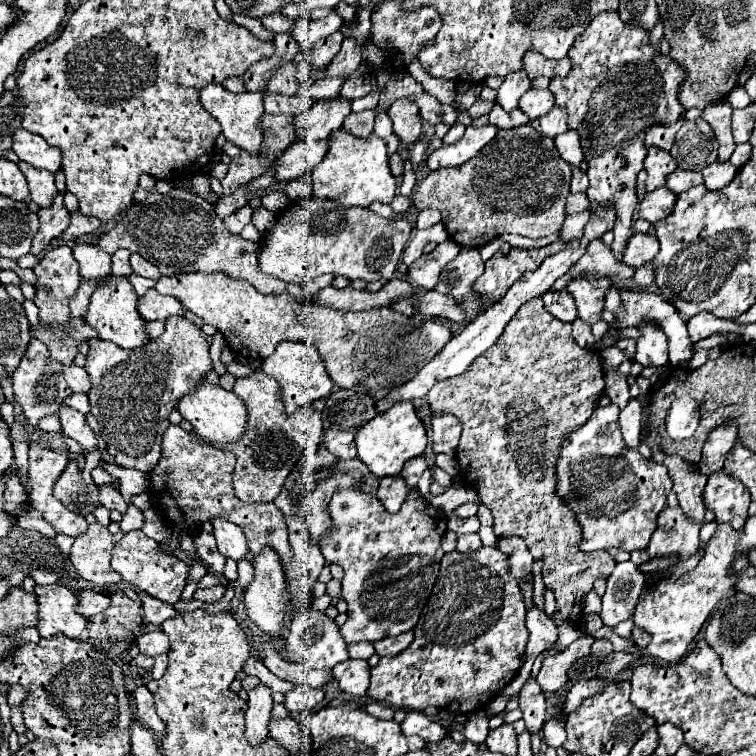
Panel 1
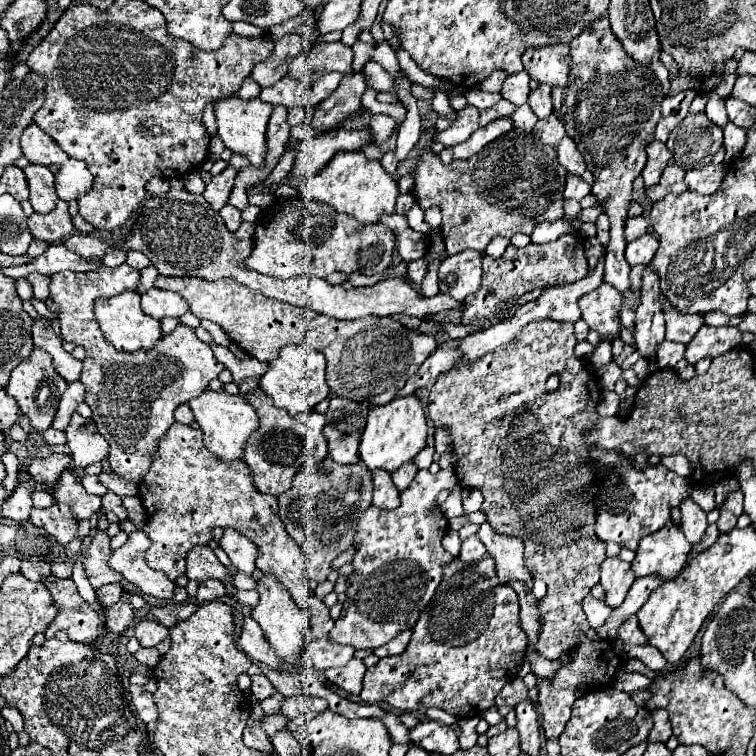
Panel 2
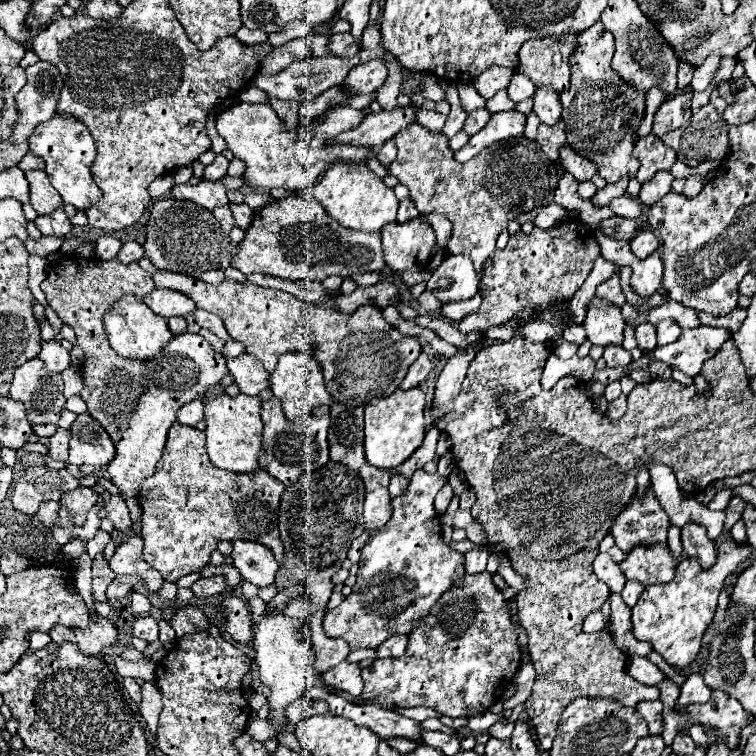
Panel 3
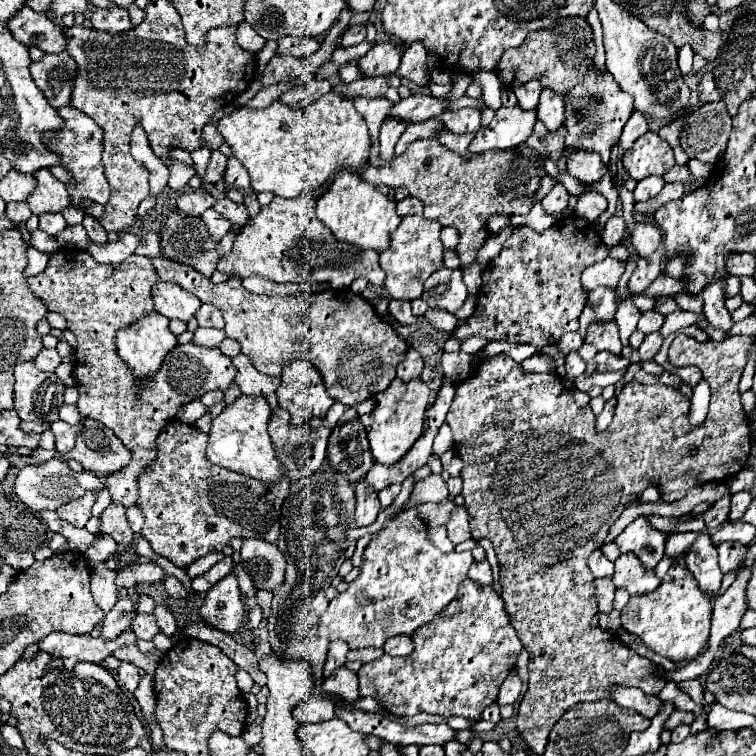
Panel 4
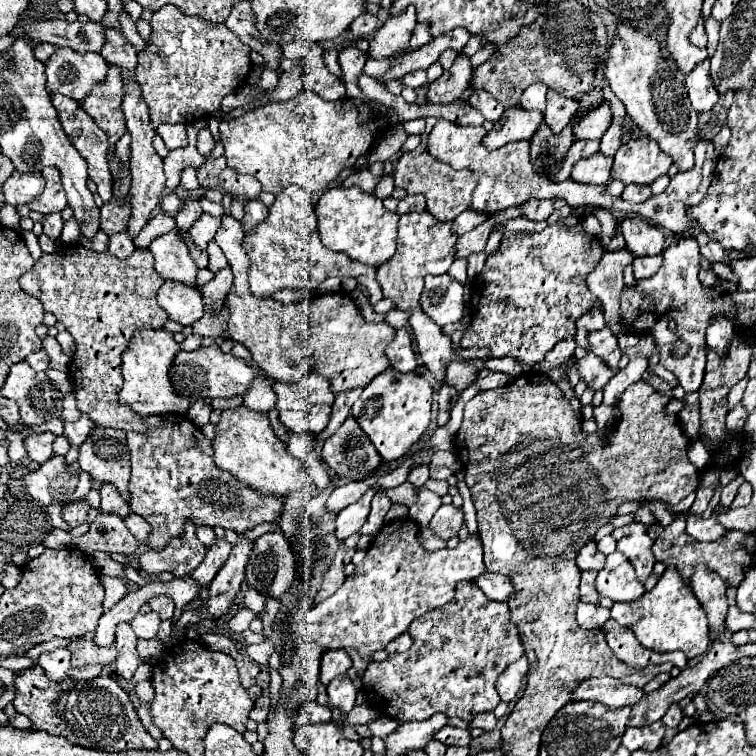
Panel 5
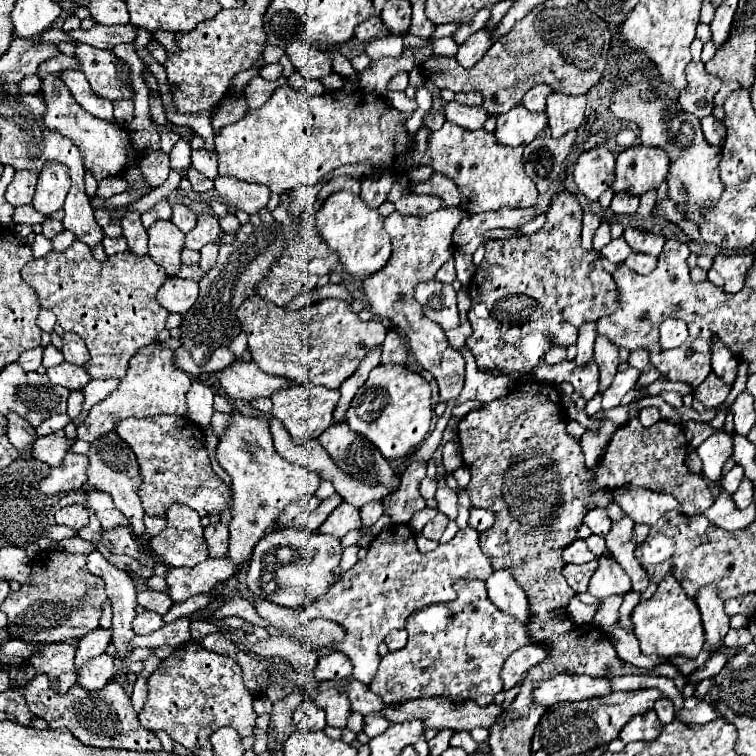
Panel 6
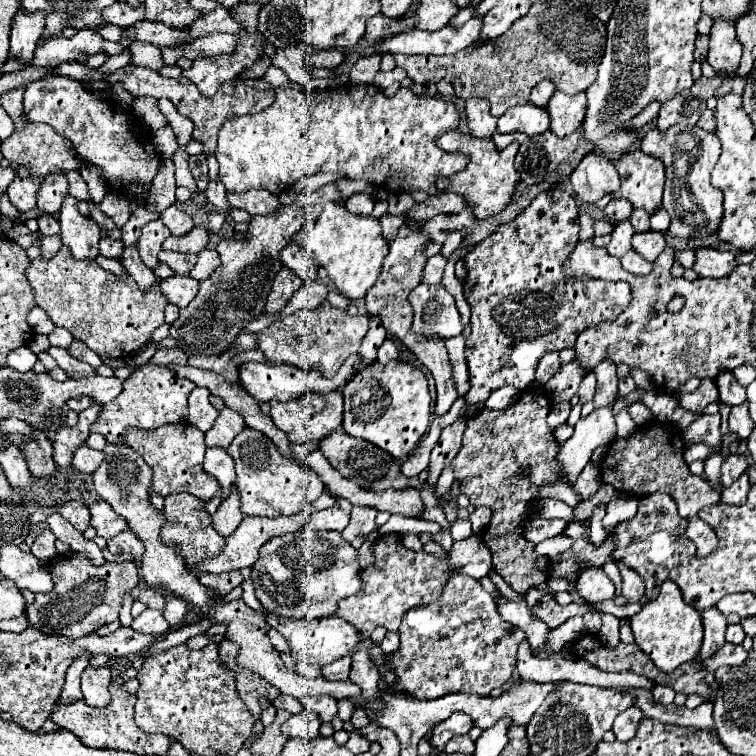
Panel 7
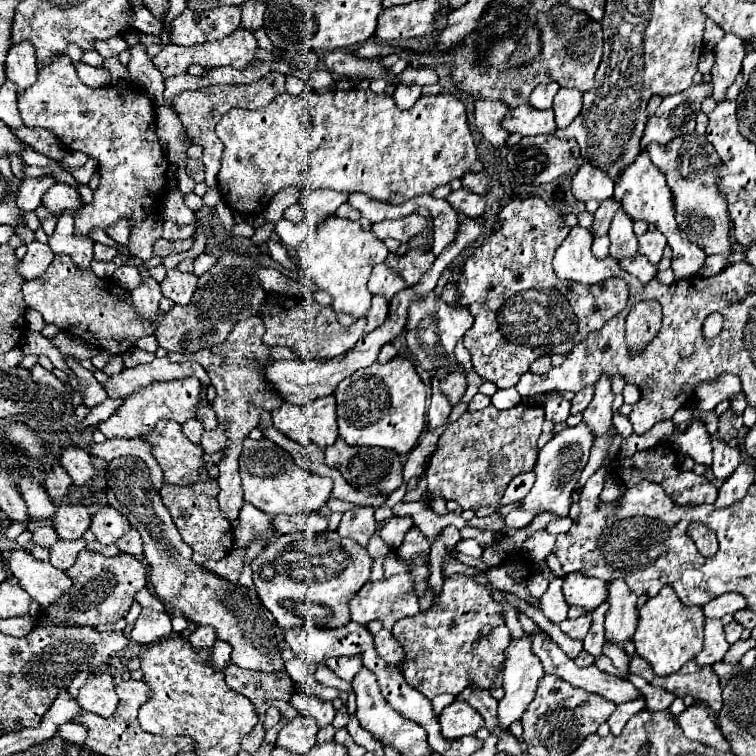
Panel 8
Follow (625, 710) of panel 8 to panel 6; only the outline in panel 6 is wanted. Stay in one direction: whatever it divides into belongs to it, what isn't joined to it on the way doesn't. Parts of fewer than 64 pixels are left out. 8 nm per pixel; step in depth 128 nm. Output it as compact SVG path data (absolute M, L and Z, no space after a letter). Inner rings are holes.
M648 710L648 714L636 714L632 722L620 730L620 740L624 744L634 742L634 740L654 740L660 732L660 720L654 710Z

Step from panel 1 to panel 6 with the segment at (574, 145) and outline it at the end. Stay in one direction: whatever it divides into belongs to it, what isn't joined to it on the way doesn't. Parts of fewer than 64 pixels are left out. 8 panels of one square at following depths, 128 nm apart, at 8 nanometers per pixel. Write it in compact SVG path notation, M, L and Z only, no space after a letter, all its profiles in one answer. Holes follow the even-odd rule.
M596 146L578 156L574 164L574 182L588 200L598 200L612 186L612 166L616 158L606 146Z

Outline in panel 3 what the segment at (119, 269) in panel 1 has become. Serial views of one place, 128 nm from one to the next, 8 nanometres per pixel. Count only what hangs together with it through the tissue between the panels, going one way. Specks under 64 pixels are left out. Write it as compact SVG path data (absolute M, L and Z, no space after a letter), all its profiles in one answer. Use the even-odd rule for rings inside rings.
M100 236L96 240L96 254L100 260L112 260L112 258L116 258L116 252L120 250L120 246L122 246L122 242L118 238Z

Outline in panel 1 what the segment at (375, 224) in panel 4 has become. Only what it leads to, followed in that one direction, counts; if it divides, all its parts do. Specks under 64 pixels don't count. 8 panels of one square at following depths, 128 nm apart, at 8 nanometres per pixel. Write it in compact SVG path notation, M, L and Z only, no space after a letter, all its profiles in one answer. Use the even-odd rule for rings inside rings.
M344 130L330 136L330 148L324 160L314 168L314 196L332 198L342 206L368 208L372 202L390 204L396 194L396 178L388 168L386 144L372 136L368 140L356 138Z

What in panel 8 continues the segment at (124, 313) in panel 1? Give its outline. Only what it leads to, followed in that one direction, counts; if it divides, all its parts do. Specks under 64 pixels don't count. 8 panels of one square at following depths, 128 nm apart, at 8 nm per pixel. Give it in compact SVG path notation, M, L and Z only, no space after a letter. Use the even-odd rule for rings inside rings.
M184 378L174 382L154 382L142 390L132 392L124 404L104 422L98 424L98 430L106 438L140 438L154 430L158 420L174 420L184 424L188 418L196 418L202 386L196 378Z

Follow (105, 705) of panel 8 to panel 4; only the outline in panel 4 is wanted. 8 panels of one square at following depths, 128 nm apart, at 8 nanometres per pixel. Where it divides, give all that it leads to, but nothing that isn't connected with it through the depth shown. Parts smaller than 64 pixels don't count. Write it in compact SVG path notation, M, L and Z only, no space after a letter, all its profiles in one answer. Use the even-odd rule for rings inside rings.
M132 630L122 632L116 640L102 640L100 636L94 638L90 634L84 636L72 636L72 634L64 634L64 632L52 632L48 634L48 638L44 638L38 648L40 652L48 652L48 654L56 654L60 658L64 658L64 668L72 670L78 662L94 662L100 664L104 658L112 656L118 648L126 646L126 644L136 644L136 634L132 634Z

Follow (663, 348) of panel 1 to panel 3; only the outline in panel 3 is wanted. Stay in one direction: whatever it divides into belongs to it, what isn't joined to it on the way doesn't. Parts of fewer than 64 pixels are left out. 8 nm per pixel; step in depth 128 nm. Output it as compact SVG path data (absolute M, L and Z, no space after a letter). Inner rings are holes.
M652 254L644 260L636 260L632 268L632 278L630 278L630 286L634 292L638 292L640 296L648 298L654 292L660 290L662 286L662 260L658 254Z

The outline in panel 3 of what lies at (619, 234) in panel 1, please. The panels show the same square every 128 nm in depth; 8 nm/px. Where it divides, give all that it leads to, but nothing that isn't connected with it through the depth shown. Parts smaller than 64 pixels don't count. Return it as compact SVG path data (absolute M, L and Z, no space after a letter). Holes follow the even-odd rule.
M600 22L580 32L578 48L570 60L572 78L570 90L560 94L562 102L562 120L566 124L568 144L592 160L598 166L598 174L606 182L616 182L620 176L636 176L638 162L632 156L634 132L644 114L644 92L634 92L626 82L620 80L618 74L610 68L610 60L614 54L614 38L604 30ZM616 266L616 274L596 288L596 298L604 298L604 300L608 300L610 304L614 304L618 308L624 306L626 300L624 300L624 294L622 294L620 282L618 282L618 266Z

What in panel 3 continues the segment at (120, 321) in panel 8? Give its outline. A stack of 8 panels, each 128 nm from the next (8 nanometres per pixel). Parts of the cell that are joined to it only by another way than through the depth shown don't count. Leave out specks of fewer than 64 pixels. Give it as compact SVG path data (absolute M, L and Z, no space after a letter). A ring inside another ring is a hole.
M66 256L58 264L50 266L48 276L42 282L42 292L46 294L50 308L76 332L76 342L84 350L84 388L80 398L86 402L88 414L96 418L114 440L116 458L106 466L106 470L108 478L126 500L136 498L142 480L156 472L156 464L160 462L166 434L174 424L176 412L186 402L202 398L206 390L216 386L228 374L226 358L216 354L200 334L184 332L174 336L158 356L144 362L114 354L102 324L104 314L112 310L116 300L124 296L142 300L152 288L152 276L142 270L138 262L100 262L76 256Z

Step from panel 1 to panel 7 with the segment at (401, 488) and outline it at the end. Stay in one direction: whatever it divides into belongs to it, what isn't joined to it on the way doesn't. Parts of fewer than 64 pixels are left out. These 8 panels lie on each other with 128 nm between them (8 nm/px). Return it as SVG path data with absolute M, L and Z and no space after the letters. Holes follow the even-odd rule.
M332 506L328 510L312 512L308 518L308 530L342 530L348 524L348 514L340 510L340 506Z

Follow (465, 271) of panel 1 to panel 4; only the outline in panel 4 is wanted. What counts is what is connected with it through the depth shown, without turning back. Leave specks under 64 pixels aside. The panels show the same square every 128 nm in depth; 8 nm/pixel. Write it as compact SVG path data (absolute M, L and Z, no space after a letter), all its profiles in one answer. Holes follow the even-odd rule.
M440 268L424 282L422 298L426 300L428 308L440 308L448 314L456 314L462 308L466 296L468 290L464 286L460 270Z

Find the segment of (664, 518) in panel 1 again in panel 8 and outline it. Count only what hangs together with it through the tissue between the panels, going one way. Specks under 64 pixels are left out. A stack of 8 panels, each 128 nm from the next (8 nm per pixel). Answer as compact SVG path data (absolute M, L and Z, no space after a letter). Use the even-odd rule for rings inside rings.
M568 574L564 578L562 594L568 606L592 610L606 600L606 582L582 574Z

